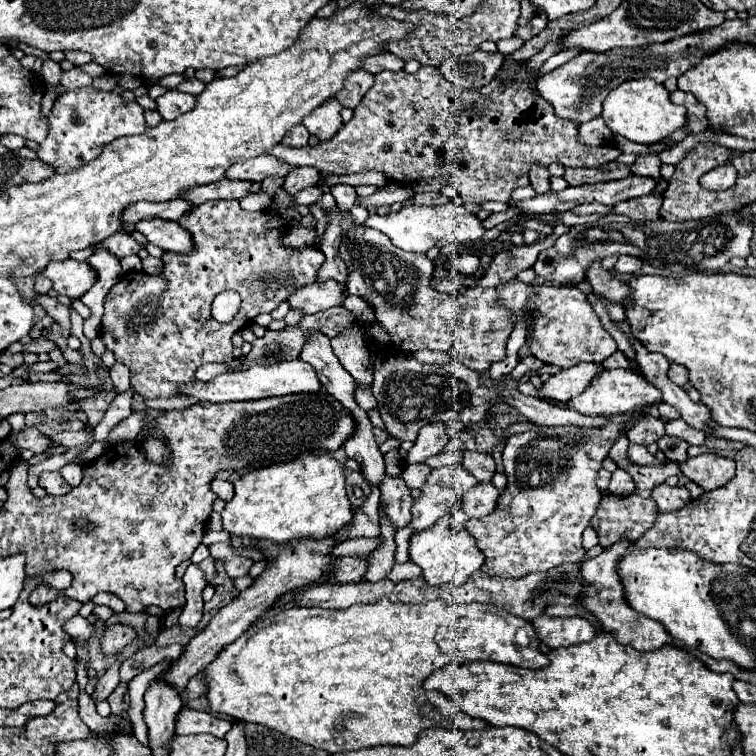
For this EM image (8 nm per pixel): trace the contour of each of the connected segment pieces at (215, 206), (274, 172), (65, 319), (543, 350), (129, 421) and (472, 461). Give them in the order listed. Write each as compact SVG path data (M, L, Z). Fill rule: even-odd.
M210 200L196 206L188 216L180 220L192 238L194 250L190 254L164 254L164 270L158 276L148 276L144 272L126 272L122 280L106 296L106 312L102 316L102 338L106 348L114 352L116 360L130 368L130 388L146 400L170 398L174 384L194 380L194 370L206 362L228 362L232 360L232 336L248 326L254 316L262 312L272 312L290 292L312 284L316 280L320 264L324 264L324 254L320 248L286 248L280 236L286 224L280 216L270 216L266 212L246 212L240 208L238 200ZM236 290L242 296L238 314L228 324L220 324L212 318L212 300L224 292Z
M262 154L262 156L256 156L254 160L246 160L242 164L234 164L234 168L230 168L230 172L226 172L226 178L262 182L268 176L282 176L284 178L294 168L296 166L282 162L276 156L272 156L272 154Z
M38 296L36 300L38 300L38 302L46 308L46 312L48 312L48 314L50 314L58 324L60 324L64 336L69 337L70 306L68 306L68 304L58 302L58 300L56 300L56 298L52 298L52 296Z
M518 278L510 284L500 284L498 294L502 302L520 314L524 308L532 310L532 320L536 322L532 332L532 354L540 358L544 364L552 364L558 368L570 368L580 362L604 362L612 356L618 346L610 332L602 326L594 308L586 300L586 296L576 286L526 286Z
M132 412L128 418L124 418L118 426L114 426L110 430L110 436L108 436L108 442L114 444L118 440L134 440L140 436L142 428L144 428L144 422L142 422L144 414L142 412Z
M466 450L462 464L480 482L490 482L492 474L496 472L496 466L494 466L494 460L492 460L490 454L480 454L480 452L468 452Z

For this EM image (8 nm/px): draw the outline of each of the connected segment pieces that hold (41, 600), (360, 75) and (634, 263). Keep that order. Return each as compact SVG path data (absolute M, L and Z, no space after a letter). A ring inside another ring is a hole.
M40 584L32 594L30 594L30 602L34 604L34 606L44 606L44 604L48 604L50 600L54 600L56 596L60 596L60 592L56 592L52 586L48 586L48 584Z
M358 70L358 72L352 72L352 76L346 78L346 84L344 84L344 90L336 96L340 100L342 106L348 106L348 108L356 108L362 100L362 96L372 88L374 84L374 76L366 70Z
M620 256L614 270L618 274L636 274L642 268L642 260L636 256Z

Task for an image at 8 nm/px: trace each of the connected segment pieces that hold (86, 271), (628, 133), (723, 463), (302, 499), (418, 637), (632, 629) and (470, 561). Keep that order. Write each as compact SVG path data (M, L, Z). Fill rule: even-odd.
M72 258L48 264L42 274L54 282L54 290L58 294L70 296L72 300L82 298L98 282L98 272L92 270L88 262L78 262Z
M638 78L622 82L622 86L614 88L606 96L602 118L614 134L648 146L668 138L672 132L682 128L688 120L688 110L670 102L670 92L664 88L664 84L658 84L650 78Z
M700 454L696 458L684 460L678 464L680 470L706 492L716 490L734 478L734 460L716 456L716 454Z
M300 456L286 464L252 470L234 482L234 490L234 498L226 502L222 510L222 526L232 536L248 536L254 540L270 540L274 544L282 544L298 536L332 536L352 520L352 504L344 488L344 468L330 456Z
M380 600L376 606L358 604L346 610L284 608L274 616L256 622L256 626L250 626L206 668L208 700L212 710L220 714L228 714L234 720L264 724L330 754L380 744L406 746L414 742L420 730L432 726L446 726L462 732L490 726L486 720L466 716L466 712L462 712L444 692L422 690L422 682L434 670L440 670L440 666L490 658L512 666L528 666L532 670L550 664L550 658L540 652L540 638L532 622L488 604L448 604L446 600L402 604Z
M618 540L616 544L612 544L610 548L606 548L604 552L600 552L598 556L586 560L582 564L582 576L584 580L590 584L586 586L586 590L582 592L582 598L584 598L584 604L586 608L600 620L602 628L608 630L608 632L614 632L616 634L616 640L622 642L622 644L632 644L634 648L640 648L642 652L646 650L654 650L654 648L660 648L664 644L674 644L674 646L682 646L686 648L684 644L678 644L676 640L670 640L670 636L666 636L666 630L662 628L662 624L658 624L656 620L650 620L646 616L642 616L640 612L636 612L634 608L630 608L626 602L624 602L624 592L622 592L622 582L620 582L620 574L616 572L618 570L618 562L620 558L624 556L624 552L632 546L634 542L632 540Z
M448 516L410 538L410 560L422 568L424 580L430 586L464 584L484 564L484 556L476 548L476 540L462 524L450 524Z

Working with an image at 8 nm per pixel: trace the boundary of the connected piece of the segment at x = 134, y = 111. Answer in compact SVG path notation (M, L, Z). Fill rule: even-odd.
M90 88L68 90L56 98L48 116L48 136L40 144L38 158L54 166L56 172L70 172L80 164L94 160L106 142L120 136L144 132L144 110L136 102L124 102L122 96Z

